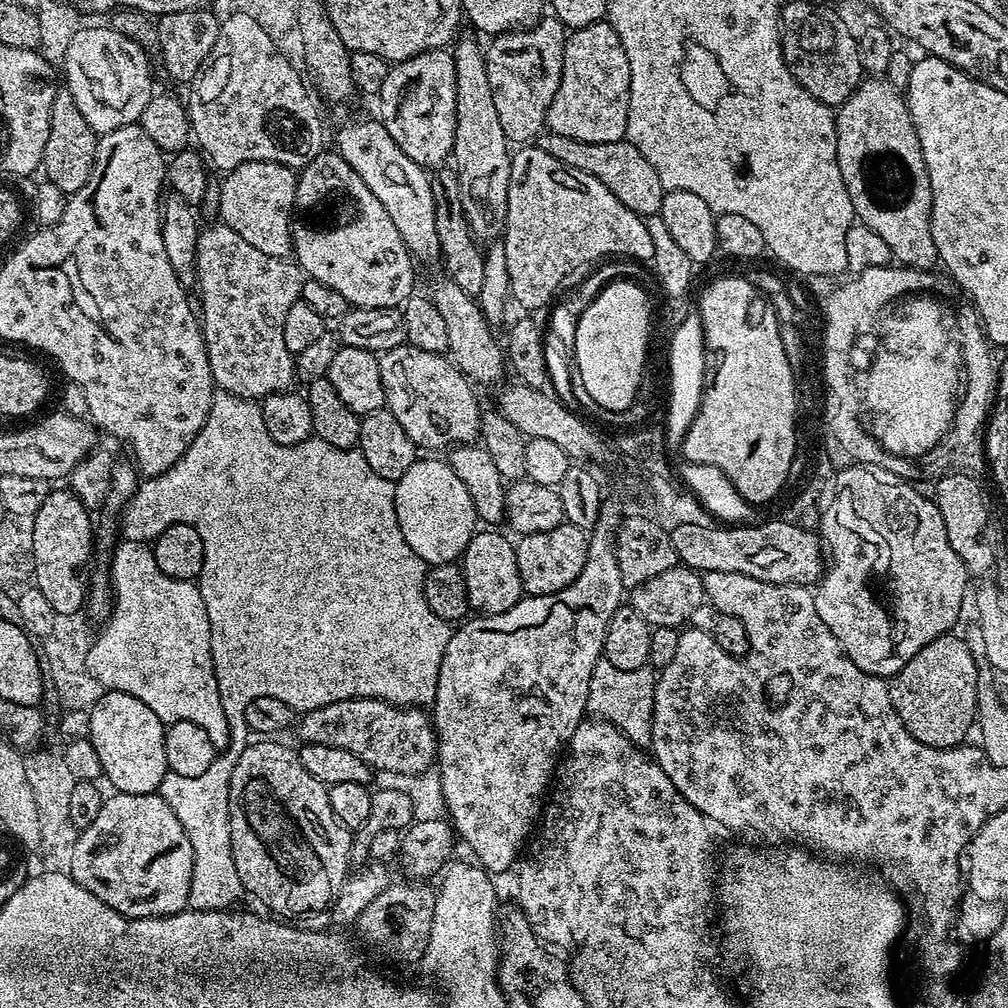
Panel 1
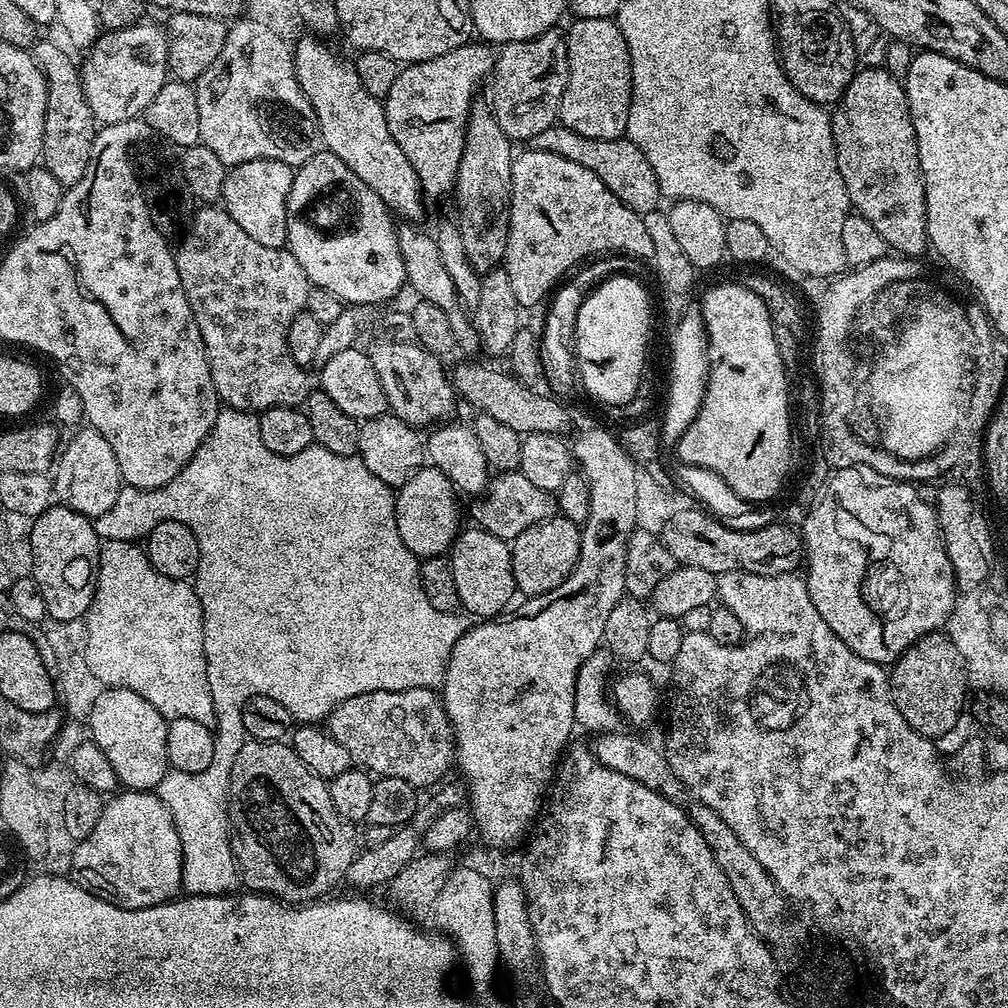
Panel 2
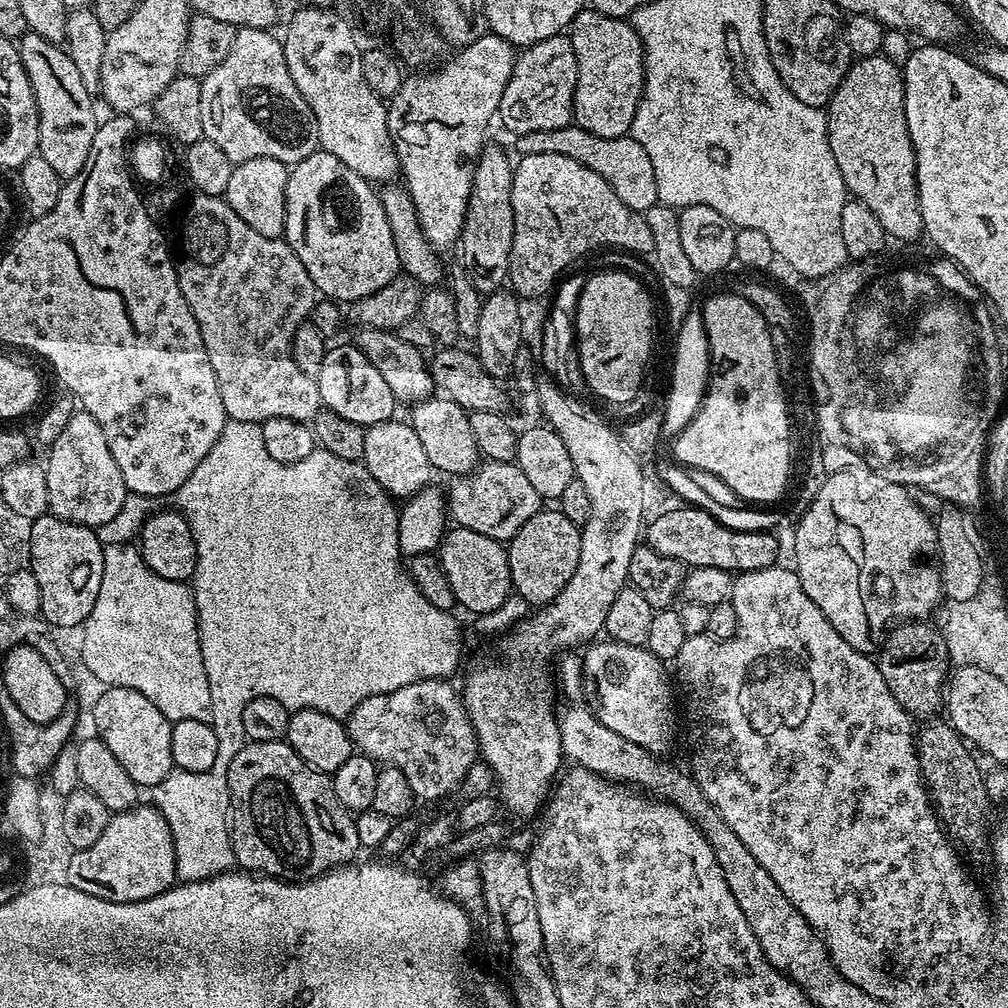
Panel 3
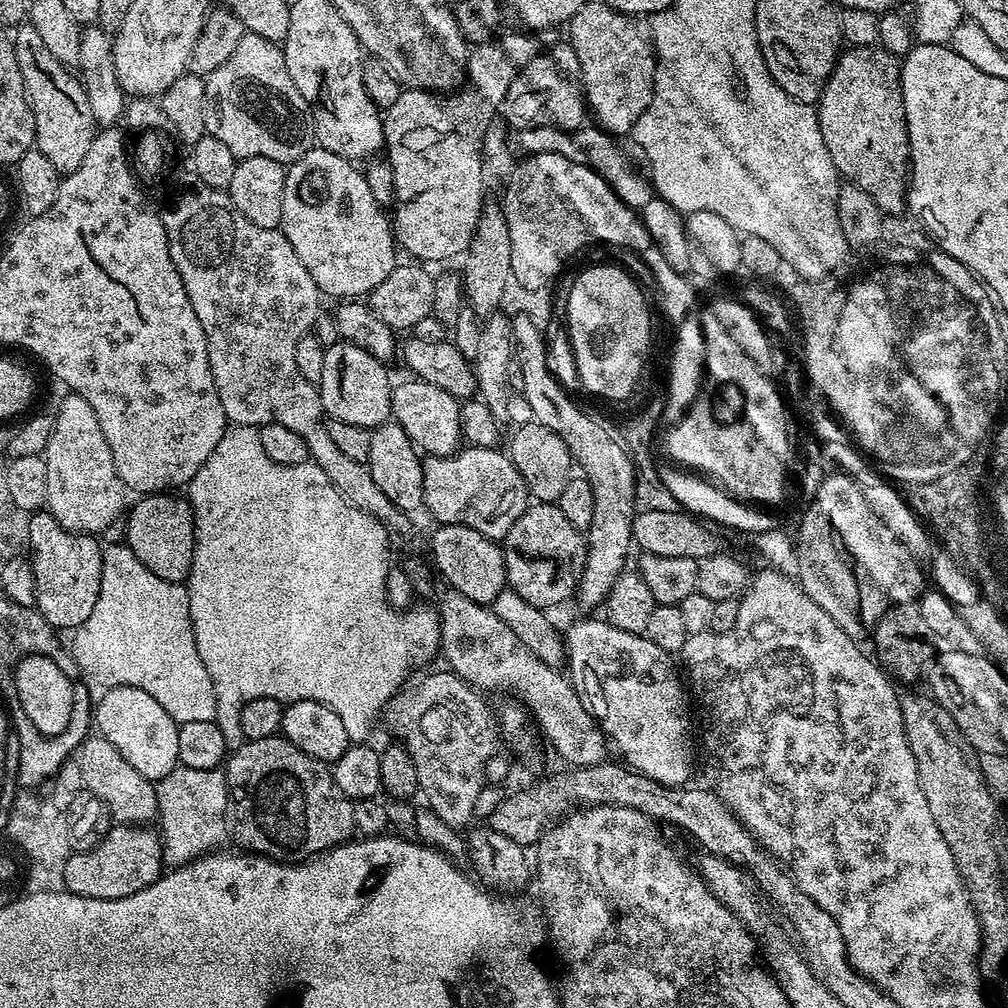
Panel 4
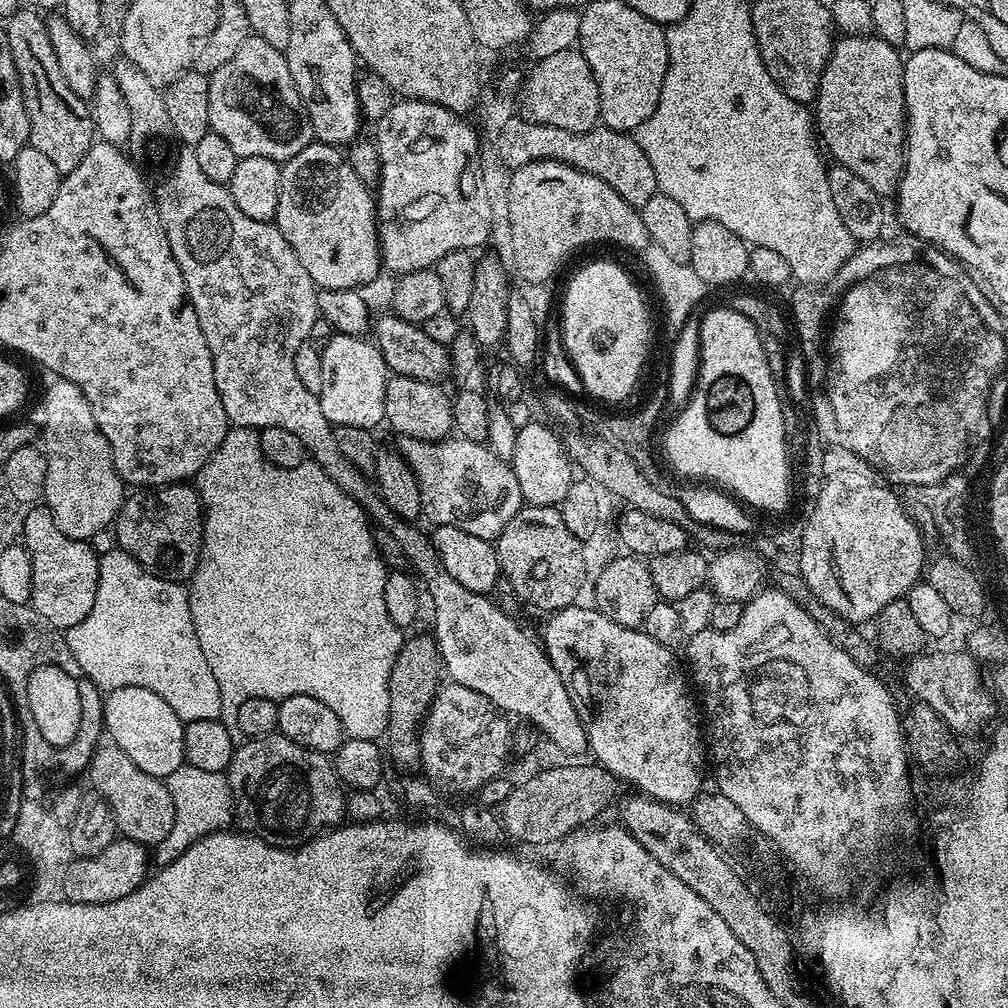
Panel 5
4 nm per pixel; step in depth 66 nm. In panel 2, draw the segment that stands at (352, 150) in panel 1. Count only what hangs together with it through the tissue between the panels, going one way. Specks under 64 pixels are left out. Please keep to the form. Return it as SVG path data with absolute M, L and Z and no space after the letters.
M304 34L295 41L292 53L296 77L318 118L323 147L338 158L342 158L342 162L346 162L346 166L350 166L350 170L354 170L354 174L358 174L358 178L362 178L362 182L366 182L366 186L370 186L370 190L374 190L374 194L378 194L378 198L382 198L385 206L397 217L404 216L400 218L408 222L419 221L426 203L420 190L420 179L414 166L410 166L410 158L402 154L402 146L398 146L398 142L394 142L390 134L383 103L364 89L358 78L355 63L351 59L339 56L328 44L331 43L325 42L315 34Z

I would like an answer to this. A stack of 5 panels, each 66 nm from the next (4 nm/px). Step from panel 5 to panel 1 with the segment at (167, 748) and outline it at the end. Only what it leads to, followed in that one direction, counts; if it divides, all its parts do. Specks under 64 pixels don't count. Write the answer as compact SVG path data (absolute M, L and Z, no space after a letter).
M105 691L93 704L89 713L89 734L98 762L102 762L103 779L109 780L115 791L126 794L150 794L159 789L162 778L168 773L164 729L158 714L138 702L130 694Z

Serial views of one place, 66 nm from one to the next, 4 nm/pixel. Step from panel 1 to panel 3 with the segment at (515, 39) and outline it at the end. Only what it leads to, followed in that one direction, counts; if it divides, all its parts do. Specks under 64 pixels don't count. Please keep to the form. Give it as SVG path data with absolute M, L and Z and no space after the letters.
M561 34L546 38L536 45L525 47L517 55L516 65L510 74L510 82L506 82L506 90L502 90L498 120L504 123L508 132L516 132L517 137L525 136L538 130L558 130L569 127L573 123L572 99L578 78L578 62L574 58L574 46L567 35Z

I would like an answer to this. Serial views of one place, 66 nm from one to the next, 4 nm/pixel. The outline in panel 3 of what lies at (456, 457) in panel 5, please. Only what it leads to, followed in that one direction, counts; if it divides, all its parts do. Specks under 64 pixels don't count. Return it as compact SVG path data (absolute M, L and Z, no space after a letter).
M489 460L481 463L475 472L459 477L457 484L460 485L456 493L447 497L447 511L451 519L461 528L486 534L486 538L507 542L542 510L538 490L534 490L534 485L514 462L507 464Z

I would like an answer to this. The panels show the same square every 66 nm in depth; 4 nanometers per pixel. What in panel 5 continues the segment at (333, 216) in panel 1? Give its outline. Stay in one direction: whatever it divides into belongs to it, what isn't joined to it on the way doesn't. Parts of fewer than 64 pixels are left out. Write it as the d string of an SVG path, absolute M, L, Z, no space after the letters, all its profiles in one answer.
M313 142L298 150L294 158L283 161L274 223L282 238L290 242L290 250L298 254L298 262L302 262L306 274L310 274L317 289L360 290L365 287L363 284L370 283L382 272L376 201L358 174L350 170L345 153L339 147Z

